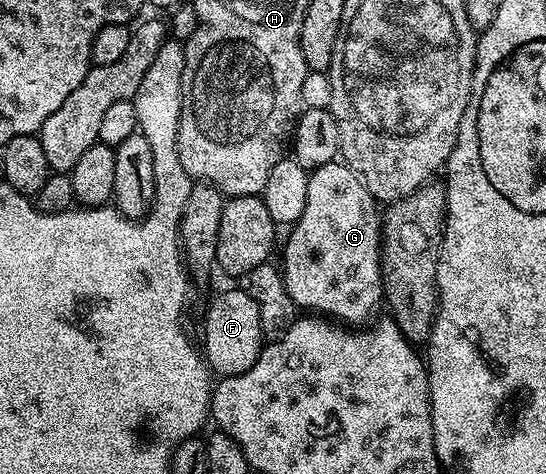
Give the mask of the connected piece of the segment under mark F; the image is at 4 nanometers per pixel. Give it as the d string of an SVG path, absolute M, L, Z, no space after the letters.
M240 287L223 290L205 313L203 356L209 362L210 370L218 378L243 375L257 362L262 348L259 307L255 307L255 299L251 299L251 295L247 295Z

